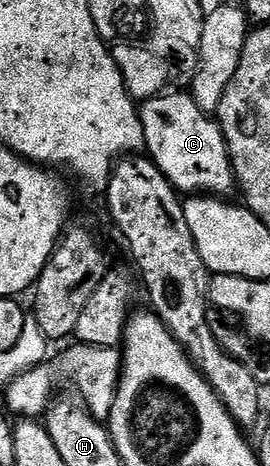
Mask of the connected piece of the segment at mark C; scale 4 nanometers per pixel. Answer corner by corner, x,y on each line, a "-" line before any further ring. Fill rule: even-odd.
191,94
170,95
148,99
139,107
141,125
147,142
146,154
158,165
176,192
226,196
226,191
230,187
234,188
236,182
223,130
212,116
206,115
199,108

